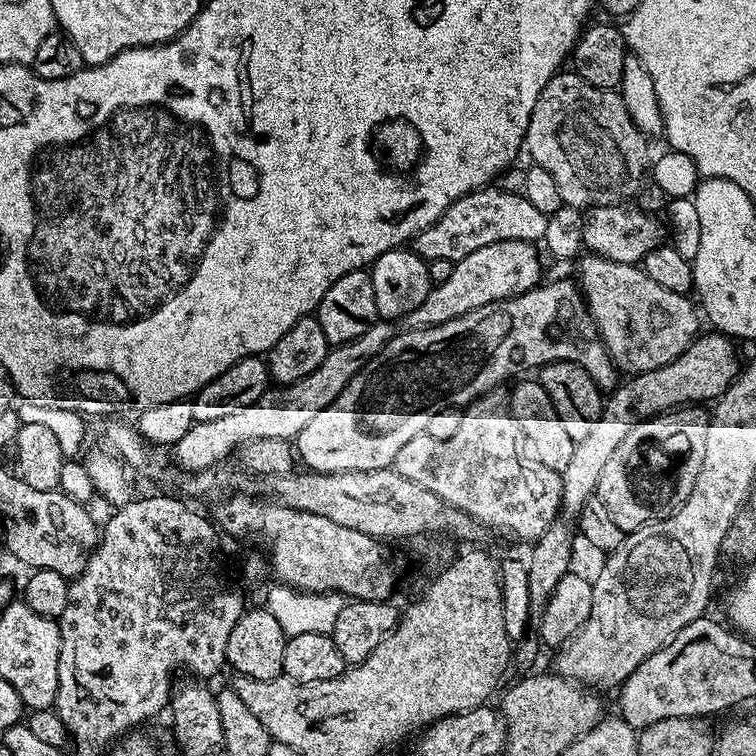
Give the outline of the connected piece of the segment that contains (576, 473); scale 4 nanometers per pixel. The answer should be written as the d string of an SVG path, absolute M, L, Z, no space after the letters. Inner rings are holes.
M700 334L683 350L671 357L661 368L651 368L648 372L636 372L633 380L617 383L611 389L612 396L603 401L598 422L590 429L586 438L576 441L574 454L570 458L570 466L560 473L562 482L562 498L560 512L556 521L540 535L531 545L532 553L526 556L528 565L528 593L530 594L529 617L539 618L548 605L548 596L554 586L567 576L572 564L572 535L578 532L578 521L582 514L582 506L591 496L596 495L598 478L602 478L602 470L606 462L610 462L610 454L618 450L622 438L639 420L649 420L651 416L659 416L662 412L670 412L685 406L700 406L709 400L715 402L728 389L742 371L742 360L736 357L737 345L723 334Z

